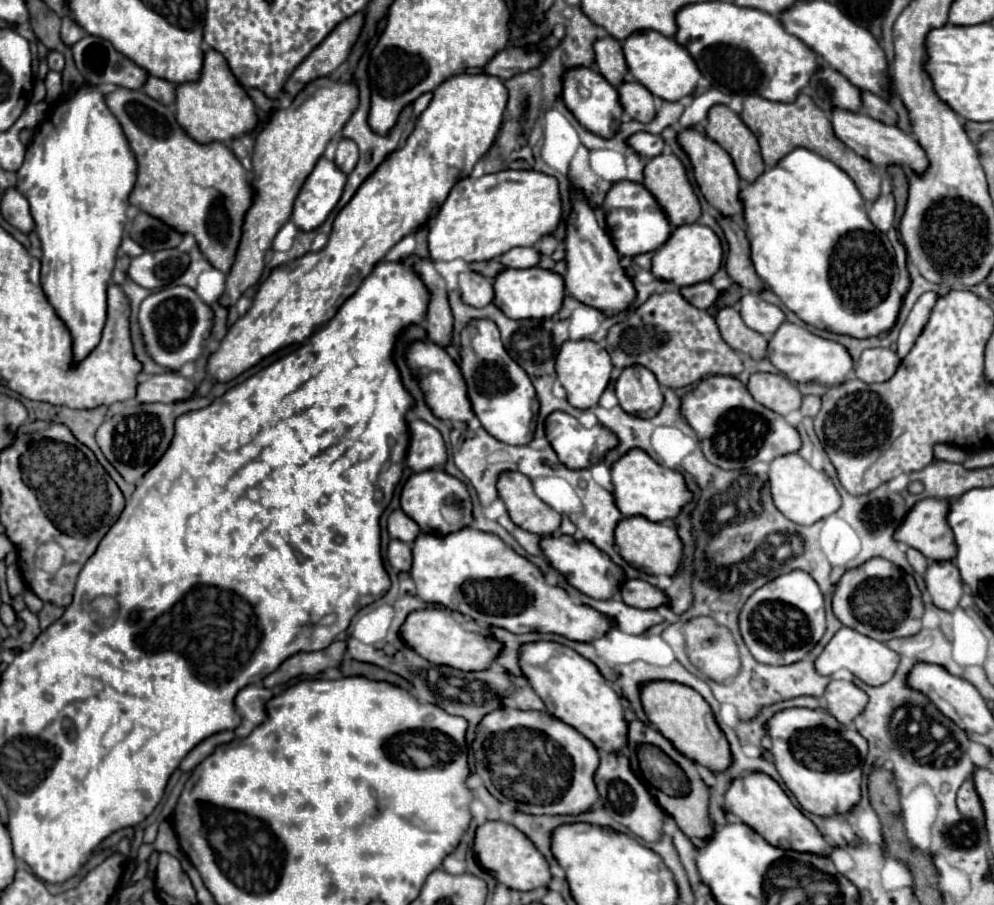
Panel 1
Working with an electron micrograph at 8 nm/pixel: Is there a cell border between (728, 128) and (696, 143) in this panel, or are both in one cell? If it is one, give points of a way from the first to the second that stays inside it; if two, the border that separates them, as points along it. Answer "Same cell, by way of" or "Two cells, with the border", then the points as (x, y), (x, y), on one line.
Two cells, with the border (705, 134), (712, 141), (716, 141), (730, 155), (742, 181)

